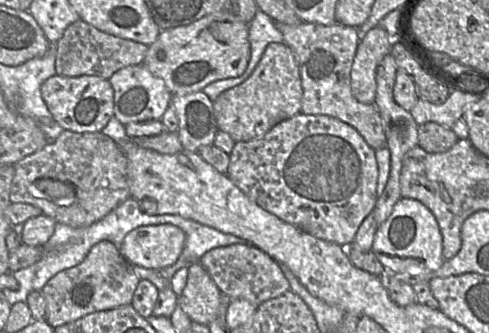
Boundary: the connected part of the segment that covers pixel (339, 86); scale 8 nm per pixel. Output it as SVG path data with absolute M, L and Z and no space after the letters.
M304 21L296 25L276 22L276 26L299 65L303 89L301 112L337 118L354 127L373 149L386 147L386 135L377 107L374 103L359 102L352 93L350 72L361 38L360 30L337 22L330 25Z

